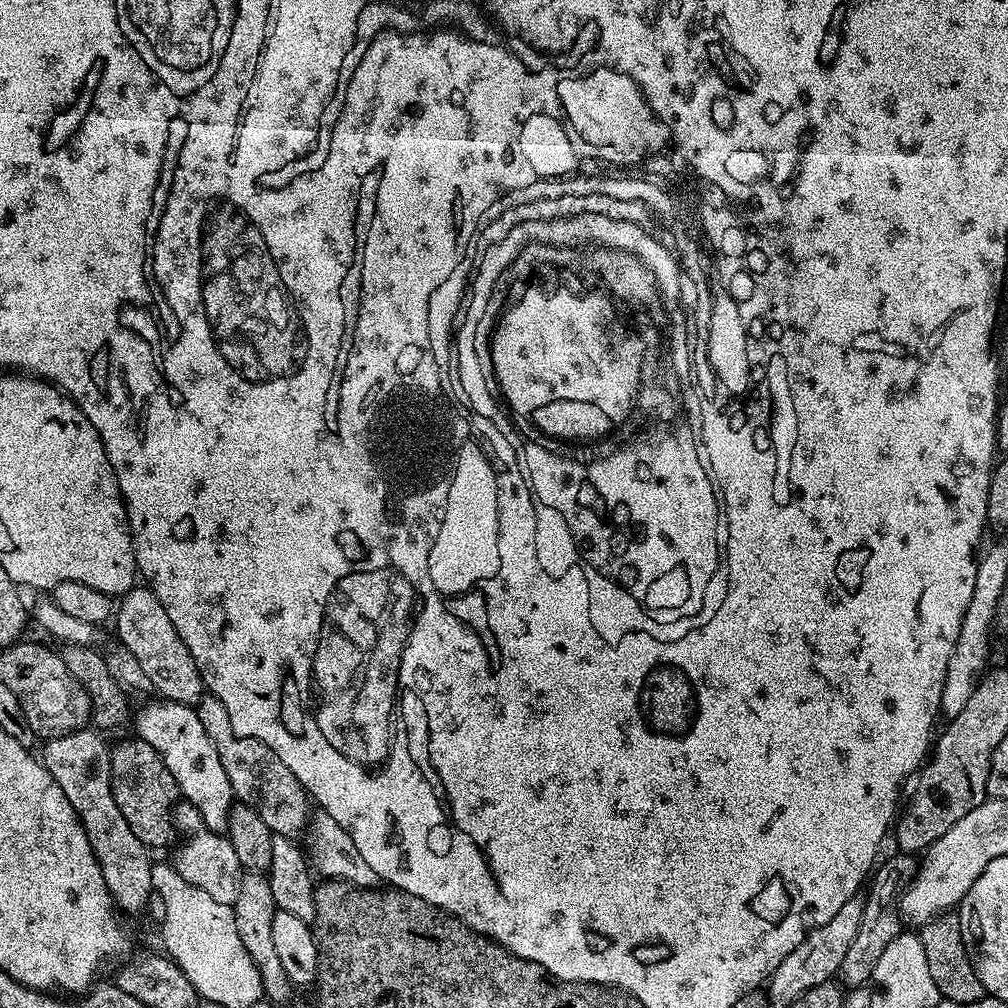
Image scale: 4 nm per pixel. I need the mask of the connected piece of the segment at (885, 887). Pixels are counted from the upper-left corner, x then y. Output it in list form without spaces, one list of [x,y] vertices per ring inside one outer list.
[[[912,854],[895,855],[890,857],[884,865],[881,863],[871,877],[860,929],[858,934],[854,934],[854,942],[850,942],[850,950],[846,950],[846,958],[842,958],[842,966],[838,973],[839,983],[845,989],[863,989],[872,979],[874,966],[878,966],[878,958],[882,958],[882,950],[886,950],[886,946],[890,946],[890,942],[894,942],[894,938],[898,938],[901,934],[902,913],[898,907],[900,894],[905,887],[906,878],[915,876],[918,860]]]

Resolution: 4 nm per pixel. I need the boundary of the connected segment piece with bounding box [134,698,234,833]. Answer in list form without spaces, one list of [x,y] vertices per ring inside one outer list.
[[[153,699],[149,704],[135,709],[135,735],[146,741],[164,759],[166,770],[174,774],[179,795],[195,805],[204,823],[213,832],[223,833],[228,827],[228,816],[232,813],[234,795],[230,778],[222,766],[222,759],[219,758],[218,750],[199,721],[197,709],[166,699]]]

